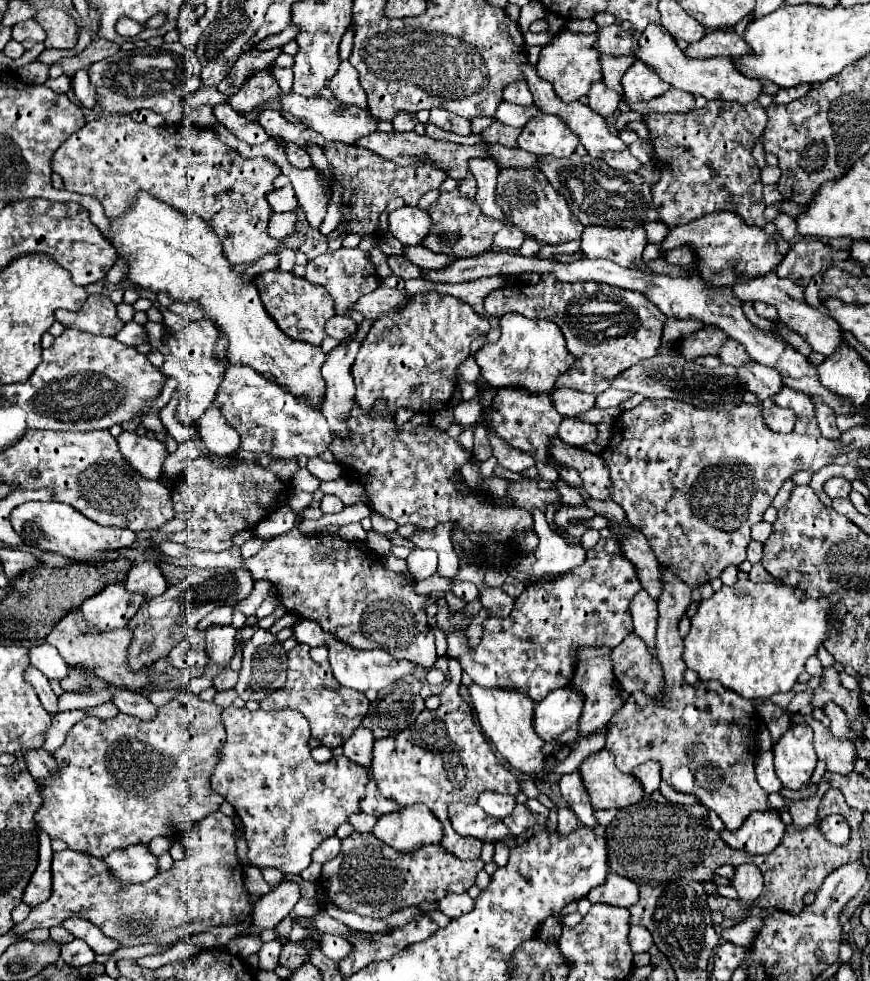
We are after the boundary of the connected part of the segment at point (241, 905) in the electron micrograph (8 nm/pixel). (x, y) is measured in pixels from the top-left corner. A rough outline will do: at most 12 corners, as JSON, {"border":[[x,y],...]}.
{"border":[[213,812],[185,858],[117,890],[103,860],[55,852],[51,896],[11,932],[71,916],[123,946],[245,920],[233,820]]}

